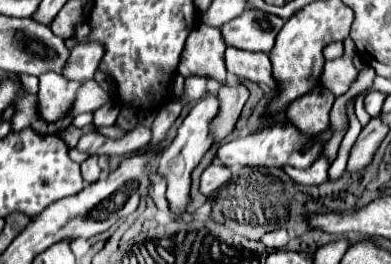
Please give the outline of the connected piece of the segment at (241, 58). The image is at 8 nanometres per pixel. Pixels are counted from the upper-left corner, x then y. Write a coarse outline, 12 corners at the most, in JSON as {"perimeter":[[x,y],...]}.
{"perimeter":[[226,47],[228,73],[276,91],[268,55]]}

